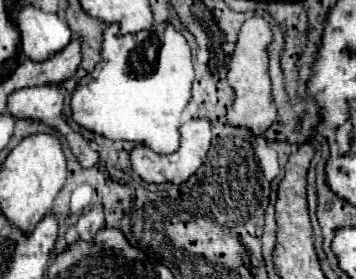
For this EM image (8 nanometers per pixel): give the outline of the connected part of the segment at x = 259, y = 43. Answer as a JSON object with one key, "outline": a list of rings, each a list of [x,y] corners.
{"outline":[[[260,16],[246,20],[238,32],[238,42],[230,56],[228,76],[226,76],[228,86],[234,90],[234,104],[226,114],[228,124],[244,126],[256,136],[264,134],[268,130],[268,126],[276,120],[276,108],[274,108],[272,94],[270,94],[270,78],[266,74],[266,68],[268,68],[266,46],[270,44],[270,40],[272,40],[270,26]]]}

